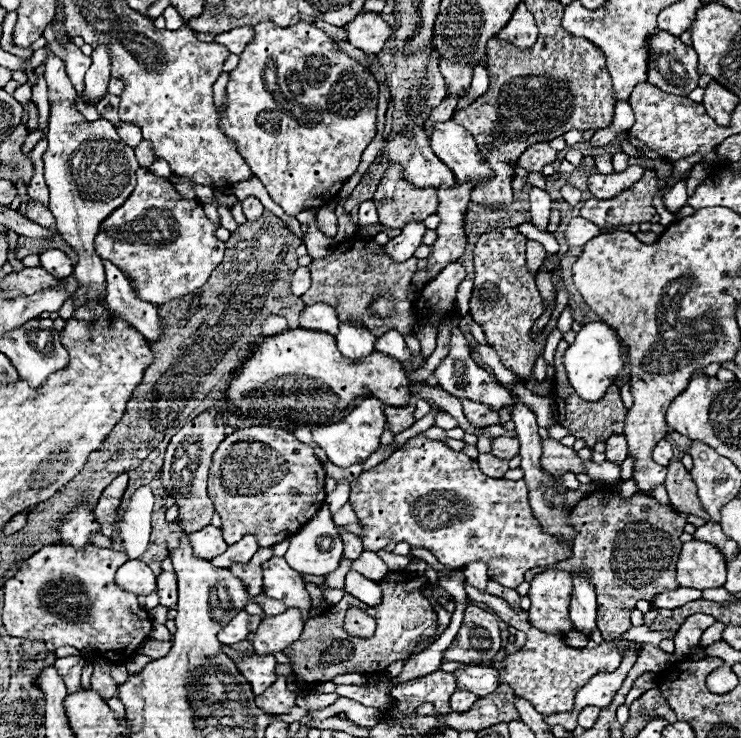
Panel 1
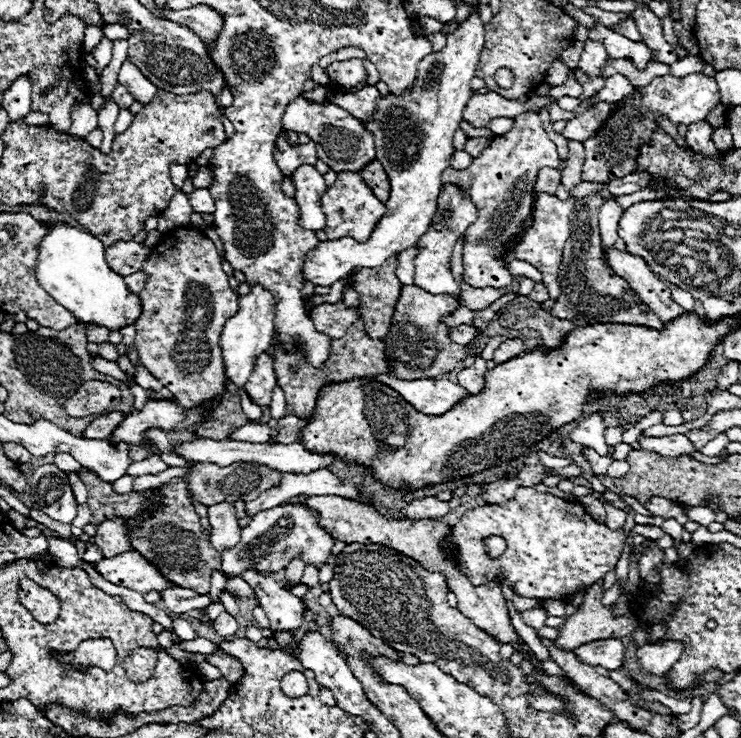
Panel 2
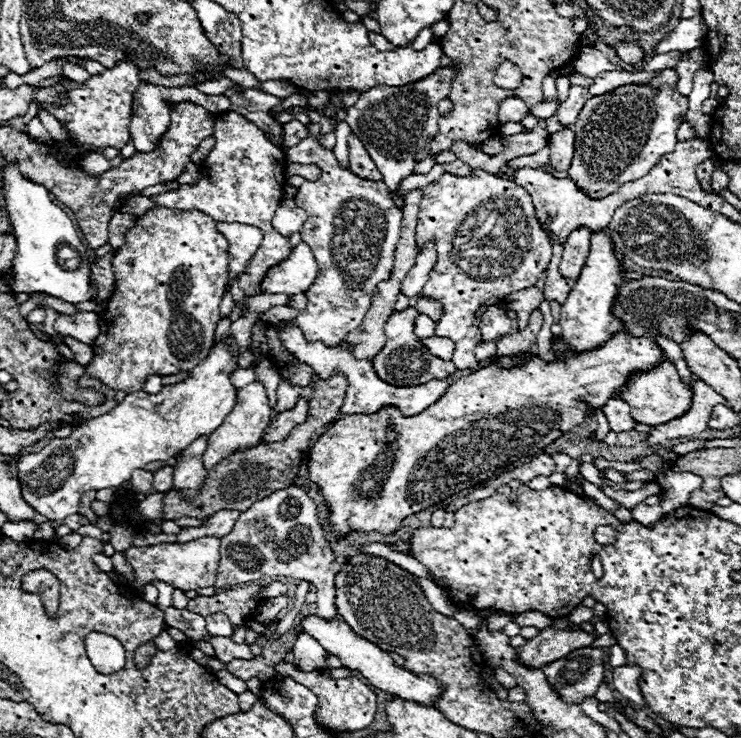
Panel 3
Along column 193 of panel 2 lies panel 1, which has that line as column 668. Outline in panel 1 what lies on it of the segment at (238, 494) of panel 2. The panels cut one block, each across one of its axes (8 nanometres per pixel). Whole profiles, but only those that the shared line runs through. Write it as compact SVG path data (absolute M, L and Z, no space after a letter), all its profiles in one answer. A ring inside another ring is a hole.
M680 460L668 464L666 490L668 490L668 496L670 496L672 506L674 506L678 512L694 514L694 516L698 516L698 518L706 518L706 520L708 520L708 514L706 514L706 510L702 508L700 498L698 498L698 494L696 494L696 484L694 484L690 472L682 466Z

